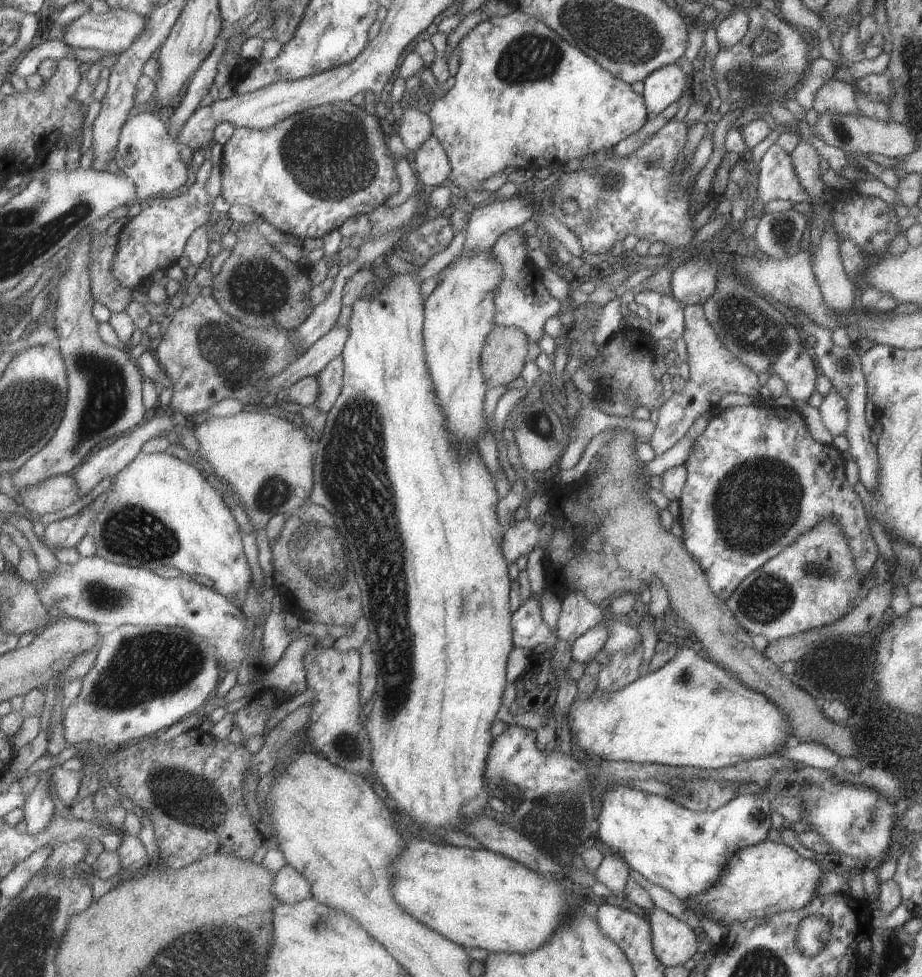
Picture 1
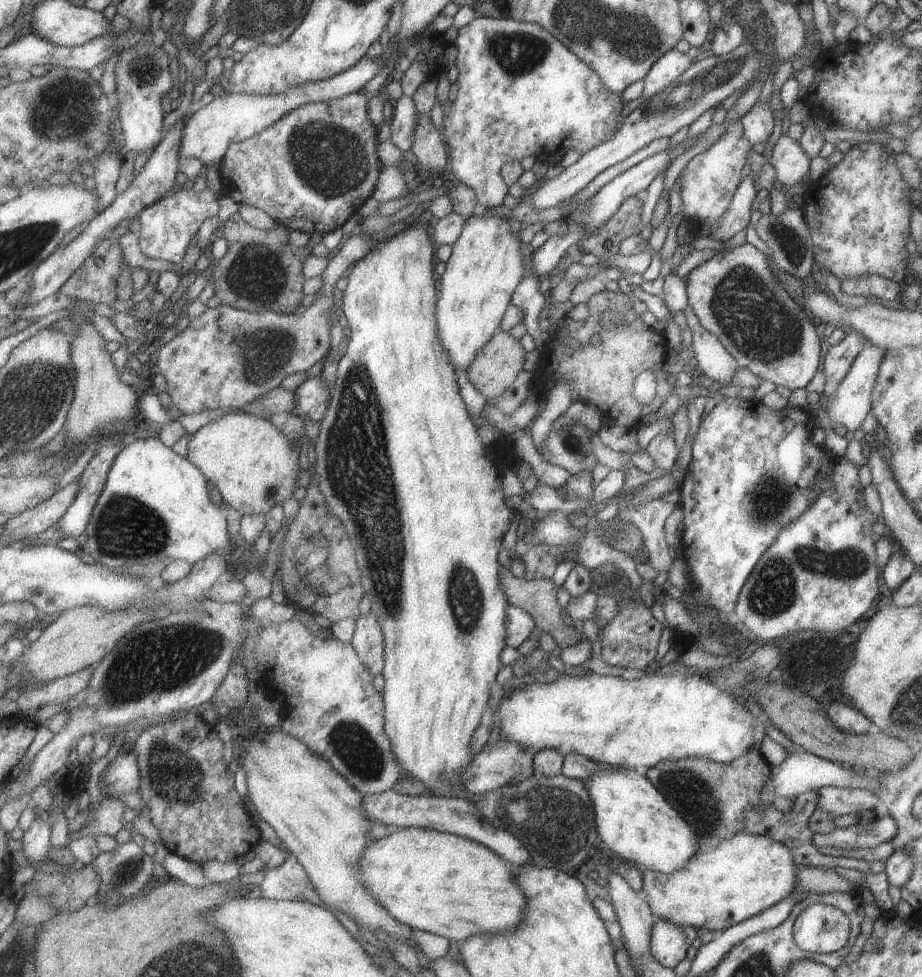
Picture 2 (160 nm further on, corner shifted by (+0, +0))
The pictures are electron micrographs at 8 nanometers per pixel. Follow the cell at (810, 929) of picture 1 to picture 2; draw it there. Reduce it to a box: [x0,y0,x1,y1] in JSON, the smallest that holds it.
[792,904,850,953]

